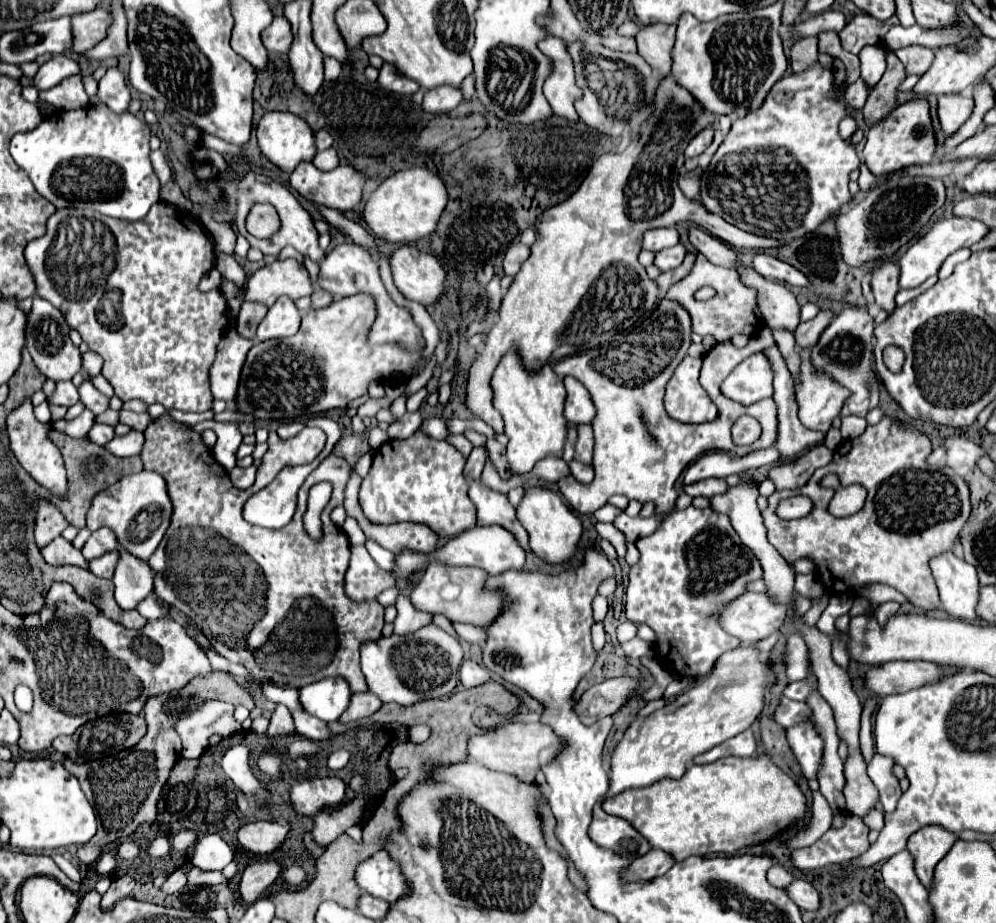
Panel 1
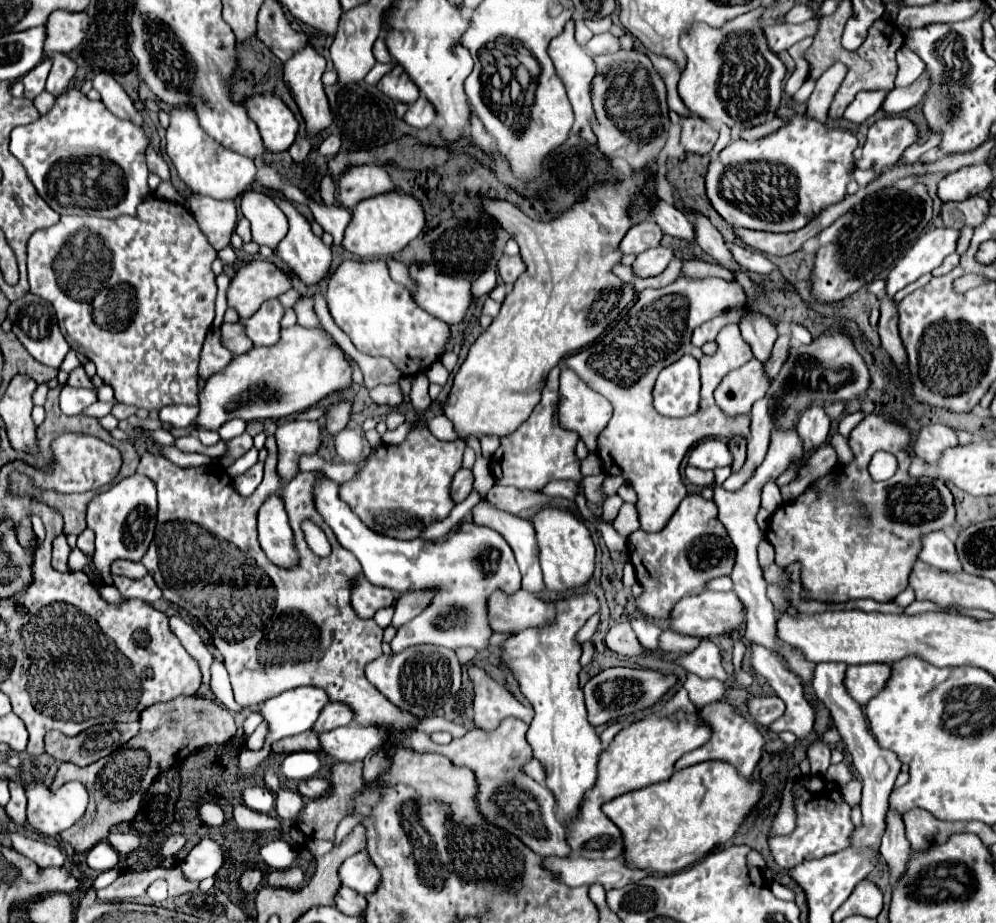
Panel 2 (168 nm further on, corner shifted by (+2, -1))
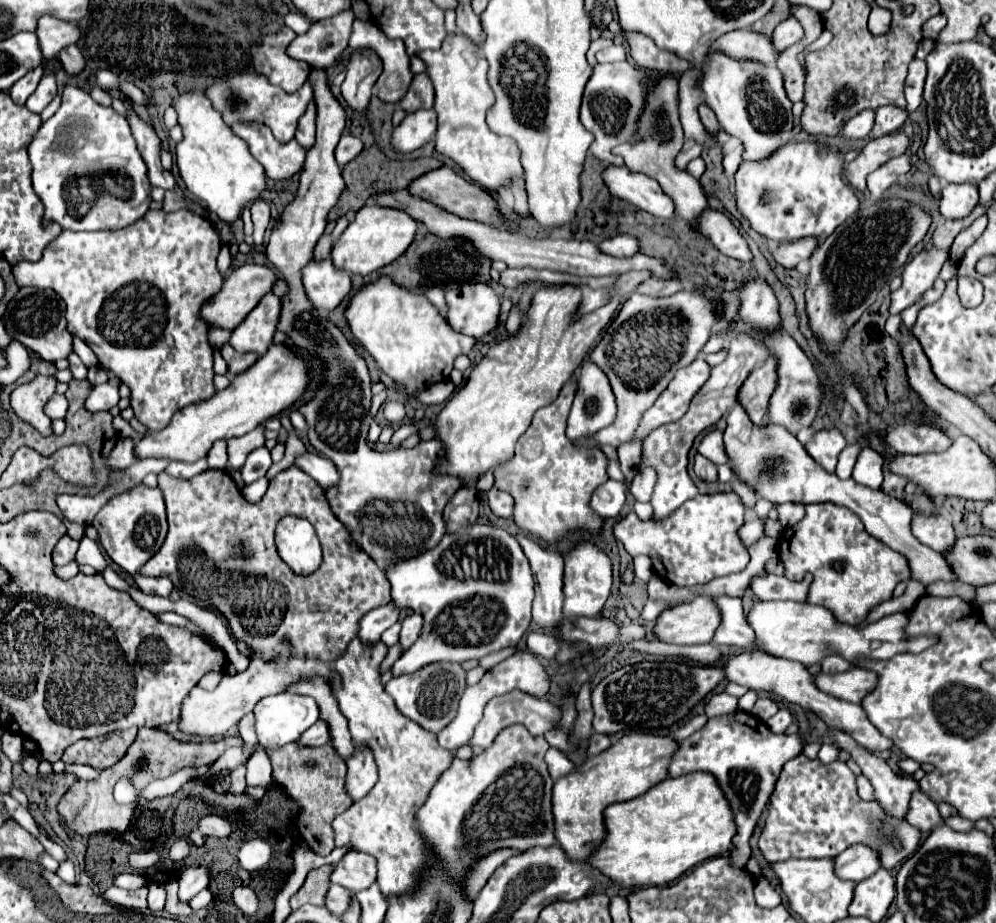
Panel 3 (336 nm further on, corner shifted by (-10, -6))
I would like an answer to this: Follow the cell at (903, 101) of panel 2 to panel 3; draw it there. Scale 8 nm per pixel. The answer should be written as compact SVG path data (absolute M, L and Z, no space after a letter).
M890 106L878 108L870 138L878 138L878 136L890 134L890 132L896 132L908 118L910 118L910 112L904 108L890 108Z

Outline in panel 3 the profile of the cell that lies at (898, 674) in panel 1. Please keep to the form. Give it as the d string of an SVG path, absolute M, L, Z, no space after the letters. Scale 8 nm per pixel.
M852 666L848 672L834 674L834 676L824 672L816 676L816 686L822 692L854 704L862 704L862 700L870 692L874 692L876 684L878 684L878 674L858 666Z

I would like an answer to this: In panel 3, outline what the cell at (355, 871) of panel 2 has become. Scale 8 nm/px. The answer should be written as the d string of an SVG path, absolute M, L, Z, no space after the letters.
M348 852L330 876L332 884L348 888L352 894L370 888L376 882L376 860L364 852Z

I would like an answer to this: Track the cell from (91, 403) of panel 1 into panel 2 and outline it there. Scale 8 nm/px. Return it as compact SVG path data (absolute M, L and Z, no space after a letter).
M82 365L76 367L74 371L70 371L70 375L68 375L68 385L72 385L72 387L94 387L92 381L88 379L88 375L86 375L86 371L84 371Z

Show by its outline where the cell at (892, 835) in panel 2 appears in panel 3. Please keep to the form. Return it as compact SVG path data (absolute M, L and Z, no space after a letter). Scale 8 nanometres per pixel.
M832 730L830 736L842 750L846 750L856 760L856 764L862 768L862 774L872 782L874 798L886 812L886 816L906 820L910 796L916 792L918 782L912 780L912 776L900 776L892 772L892 768L886 764L884 758L858 746L854 740L850 740L848 734Z

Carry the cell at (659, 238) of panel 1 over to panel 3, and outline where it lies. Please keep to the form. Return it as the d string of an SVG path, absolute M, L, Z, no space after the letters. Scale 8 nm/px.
M618 234L614 238L608 238L608 240L600 242L598 248L602 252L606 252L610 256L618 256L618 258L624 258L624 256L628 258L628 256L634 256L634 254L638 254L642 250L638 240L634 236L630 236L630 234Z

